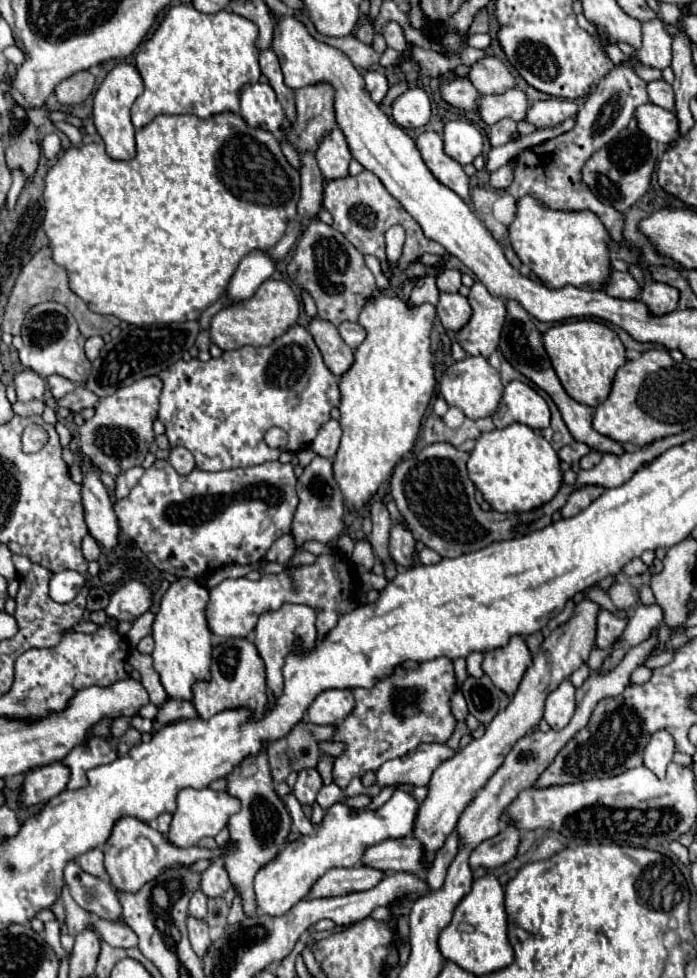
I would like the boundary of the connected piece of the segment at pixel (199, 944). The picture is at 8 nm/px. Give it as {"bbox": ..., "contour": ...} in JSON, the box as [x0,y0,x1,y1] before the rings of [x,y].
{"bbox":[188,916,210,956],"contour":[[[188,916],[188,934],[190,934],[190,944],[198,956],[204,956],[208,946],[210,946],[210,936],[208,936],[208,924],[200,918]]]}

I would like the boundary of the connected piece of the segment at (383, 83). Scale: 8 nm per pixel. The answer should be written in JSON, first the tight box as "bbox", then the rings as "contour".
{"bbox":[364,70,388,104],"contour":[[[366,70],[364,72],[364,80],[366,80],[366,90],[370,92],[370,98],[376,104],[380,104],[384,94],[388,92],[388,80],[386,80],[386,76],[382,72],[378,72],[378,70]]]}

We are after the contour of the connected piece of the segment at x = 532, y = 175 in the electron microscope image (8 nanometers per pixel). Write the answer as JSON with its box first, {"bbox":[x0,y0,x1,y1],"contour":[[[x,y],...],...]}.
{"bbox":[506,62,650,242],"contour":[[[624,62],[616,64],[596,84],[592,94],[588,94],[586,102],[582,104],[582,110],[578,110],[576,126],[570,132],[518,154],[518,158],[514,160],[514,182],[506,188],[506,192],[512,194],[516,200],[526,194],[532,194],[554,210],[592,210],[608,230],[611,239],[620,242],[624,225],[622,212],[616,212],[612,206],[604,206],[580,182],[580,170],[598,148],[608,144],[622,128],[628,126],[634,116],[634,110],[646,102],[650,102],[646,94],[646,82],[634,72],[632,66],[624,66]]]}

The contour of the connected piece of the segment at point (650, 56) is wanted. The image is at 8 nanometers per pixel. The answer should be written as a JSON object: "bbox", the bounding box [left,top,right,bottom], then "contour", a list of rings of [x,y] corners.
{"bbox":[638,18,672,70],"contour":[[[660,18],[644,24],[644,44],[638,52],[638,60],[658,70],[664,70],[672,64],[672,36],[666,34]]]}

